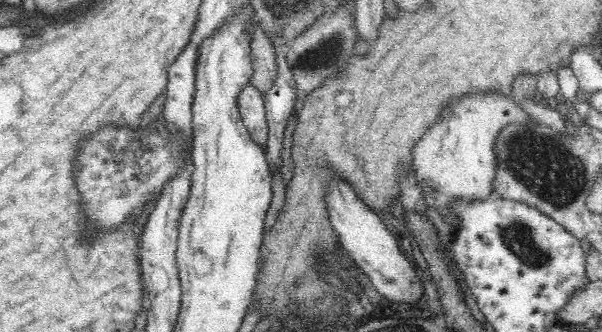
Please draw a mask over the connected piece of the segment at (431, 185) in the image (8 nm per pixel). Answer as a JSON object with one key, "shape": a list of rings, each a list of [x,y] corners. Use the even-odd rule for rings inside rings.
{"shape":[[[487,91],[491,95],[465,95],[463,99],[447,105],[441,119],[433,123],[419,143],[413,147],[414,175],[421,186],[427,205],[439,209],[445,221],[461,229],[459,218],[452,212],[455,200],[487,200],[493,198],[493,181],[497,175],[495,139],[511,123],[525,123],[534,118],[525,114],[510,95],[499,95],[497,91]],[[443,117],[465,117],[465,119],[443,119]]]}

